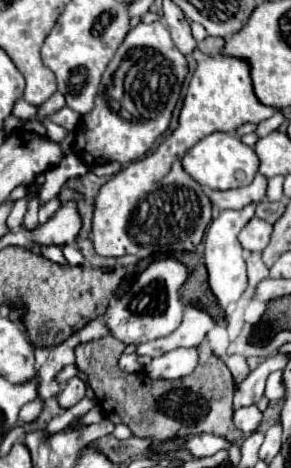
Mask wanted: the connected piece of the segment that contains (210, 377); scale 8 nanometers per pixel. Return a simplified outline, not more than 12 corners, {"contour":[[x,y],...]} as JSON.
{"contour":[[208,341],[196,369],[154,381],[118,369],[124,343],[76,347],[112,423],[166,441],[240,441],[236,383]]}

